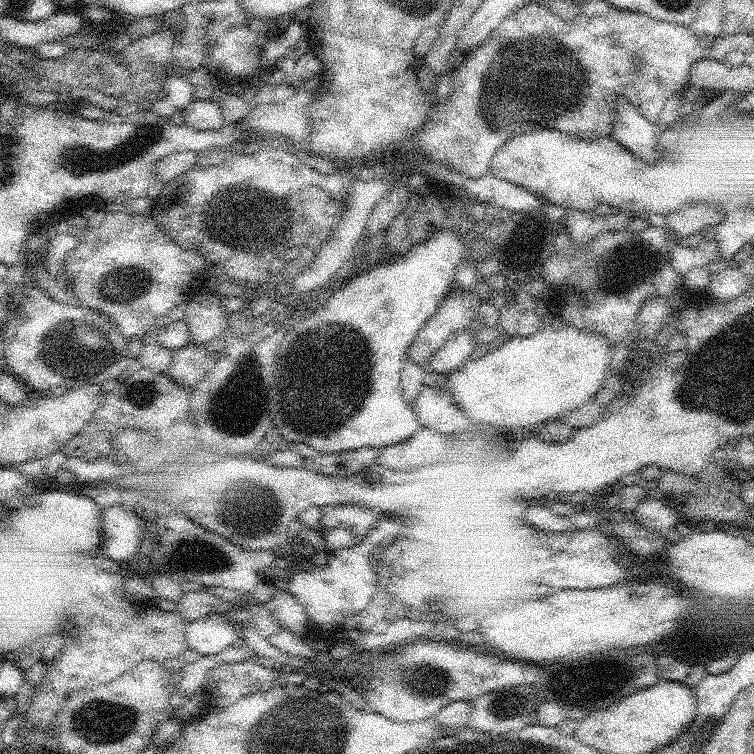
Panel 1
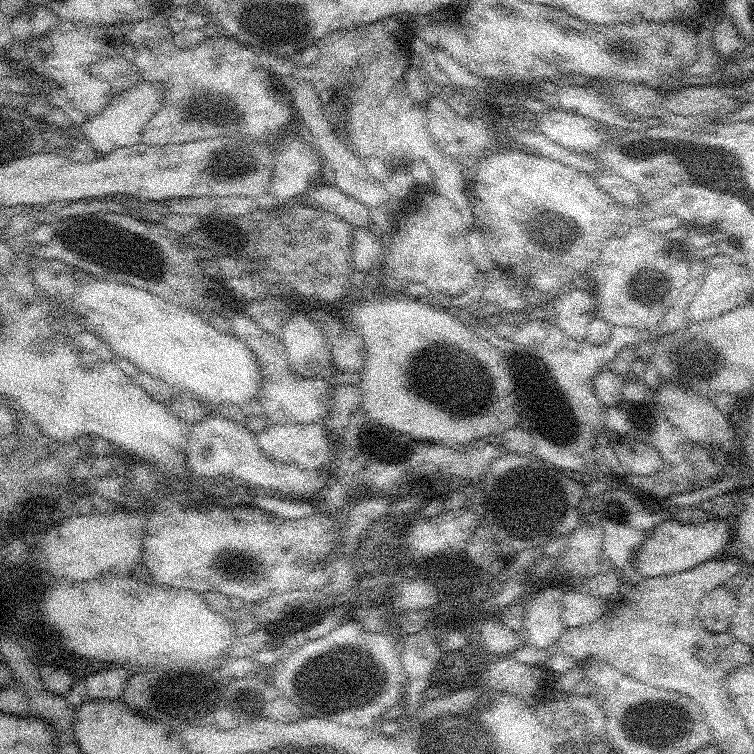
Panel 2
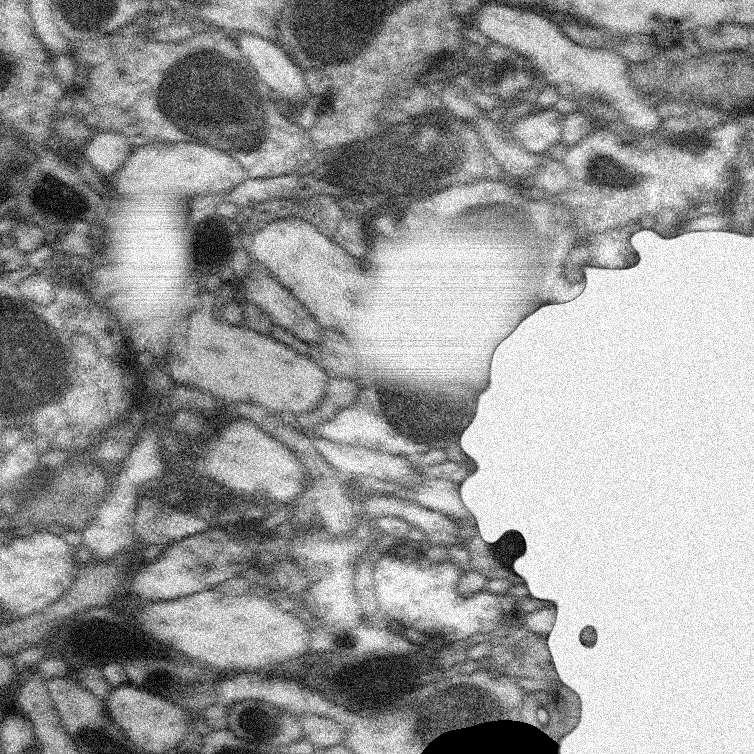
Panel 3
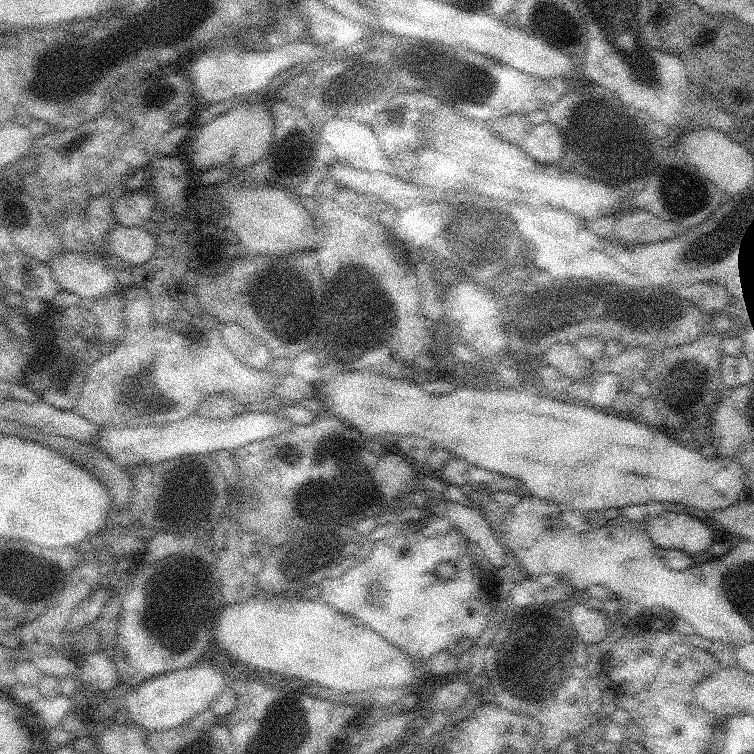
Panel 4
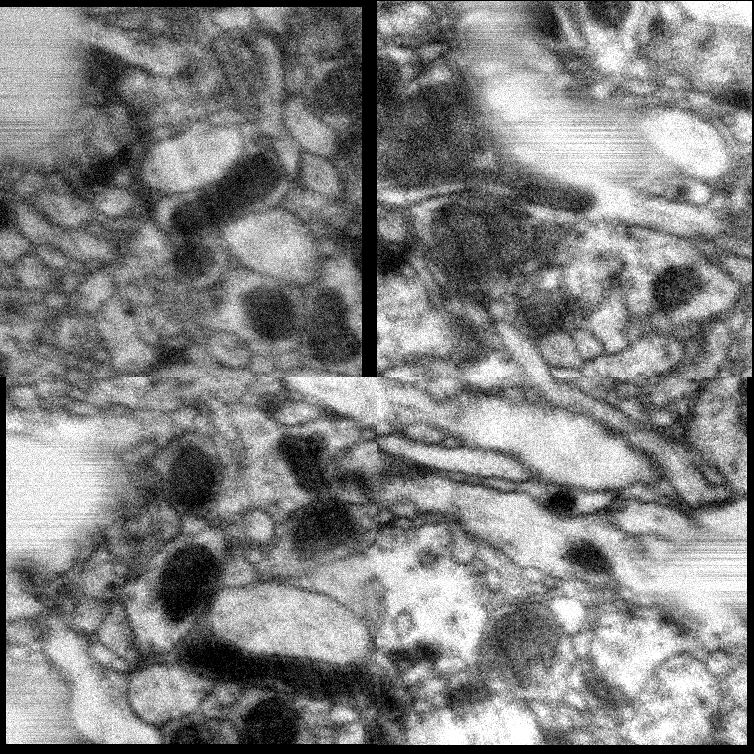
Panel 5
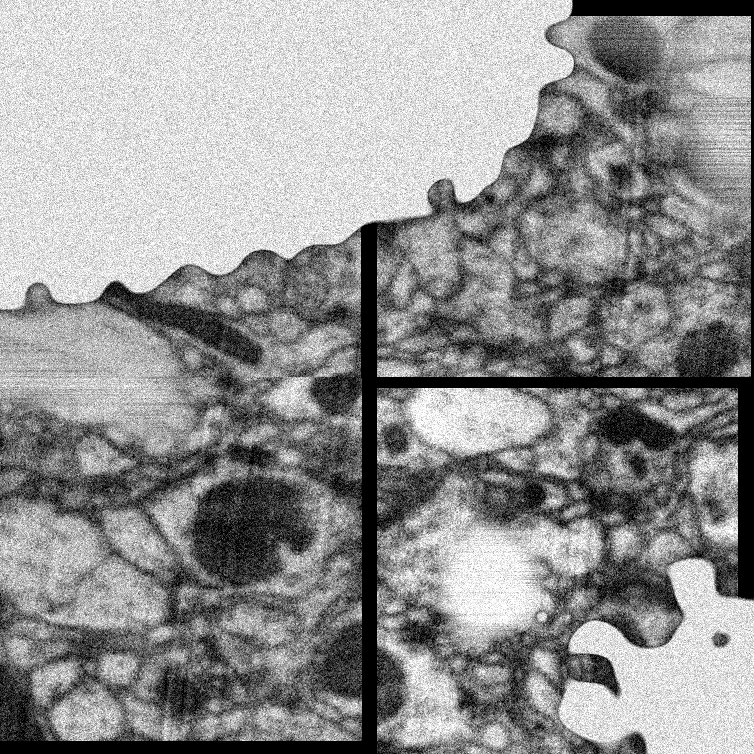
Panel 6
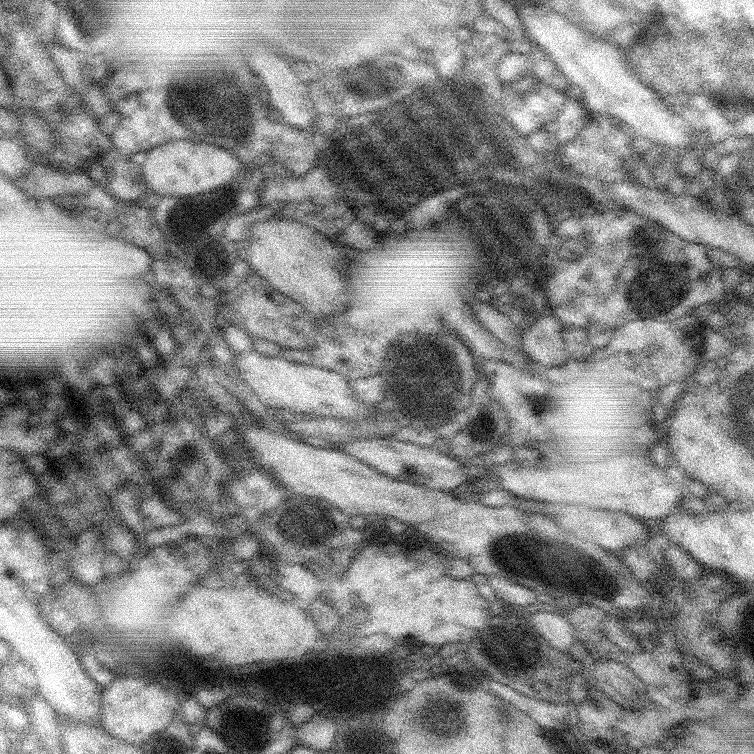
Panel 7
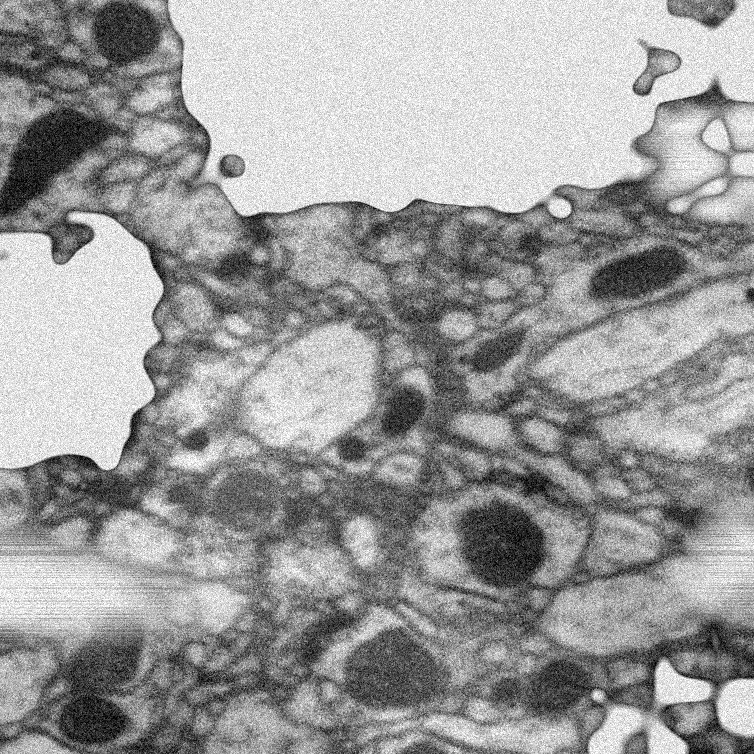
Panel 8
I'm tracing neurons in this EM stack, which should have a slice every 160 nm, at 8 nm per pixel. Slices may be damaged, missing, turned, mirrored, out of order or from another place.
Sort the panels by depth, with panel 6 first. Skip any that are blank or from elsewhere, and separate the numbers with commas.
6, 8, 2, 1, 3, 7, 5, 4

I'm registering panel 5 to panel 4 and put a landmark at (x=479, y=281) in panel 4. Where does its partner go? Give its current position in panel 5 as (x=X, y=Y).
(x=477, y=281)

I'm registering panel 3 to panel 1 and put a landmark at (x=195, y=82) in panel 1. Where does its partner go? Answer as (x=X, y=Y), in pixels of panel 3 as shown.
(x=564, y=97)

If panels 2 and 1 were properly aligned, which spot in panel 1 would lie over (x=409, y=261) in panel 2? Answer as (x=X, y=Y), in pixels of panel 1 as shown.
(x=356, y=248)

